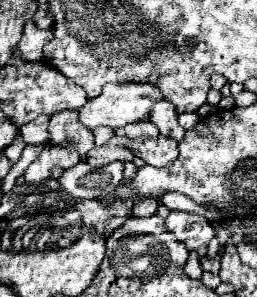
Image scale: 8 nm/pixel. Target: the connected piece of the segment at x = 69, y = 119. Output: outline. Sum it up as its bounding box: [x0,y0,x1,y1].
[49,110,95,160]

